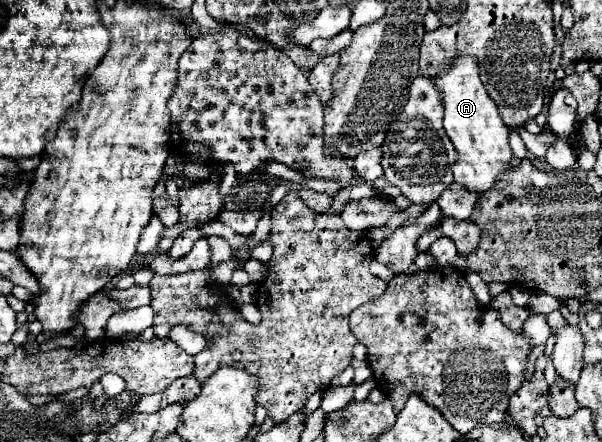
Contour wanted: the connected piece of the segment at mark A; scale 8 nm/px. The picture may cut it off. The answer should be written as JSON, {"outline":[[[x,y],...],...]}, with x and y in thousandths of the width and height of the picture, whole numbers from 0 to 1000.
{"outline":[[[762,127],[752,136],[752,154],[723,176],[729,208],[736,213],[739,276],[736,290],[749,312],[762,357],[752,371],[756,412],[782,434],[809,434],[829,412],[836,389],[849,385],[852,344],[846,335],[846,290],[836,281],[826,235],[812,222],[806,195],[796,181],[796,154],[789,127]]]}

